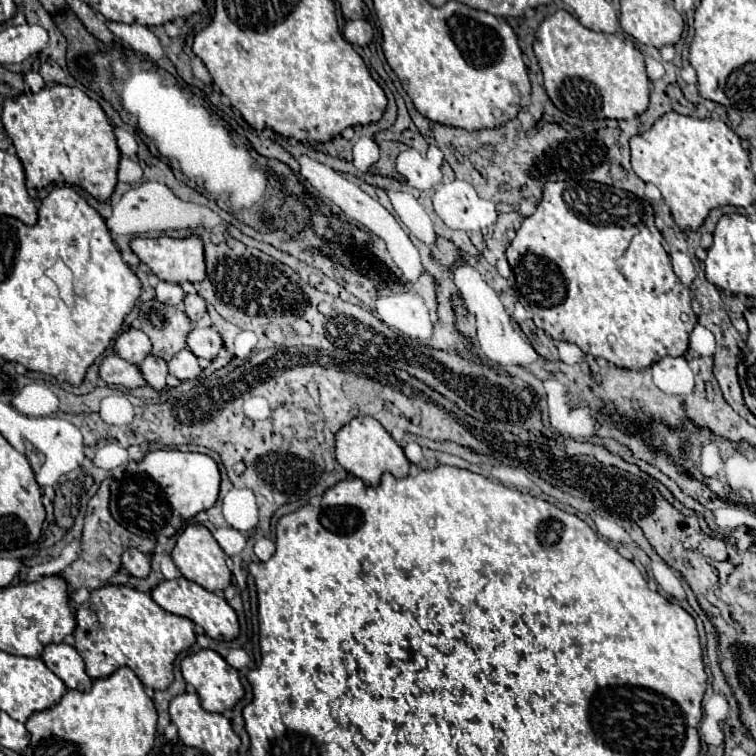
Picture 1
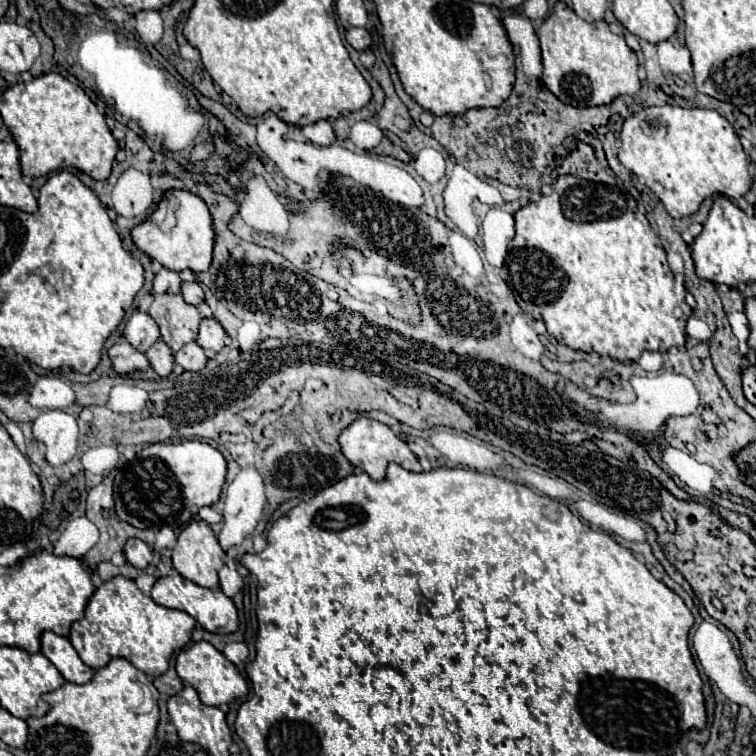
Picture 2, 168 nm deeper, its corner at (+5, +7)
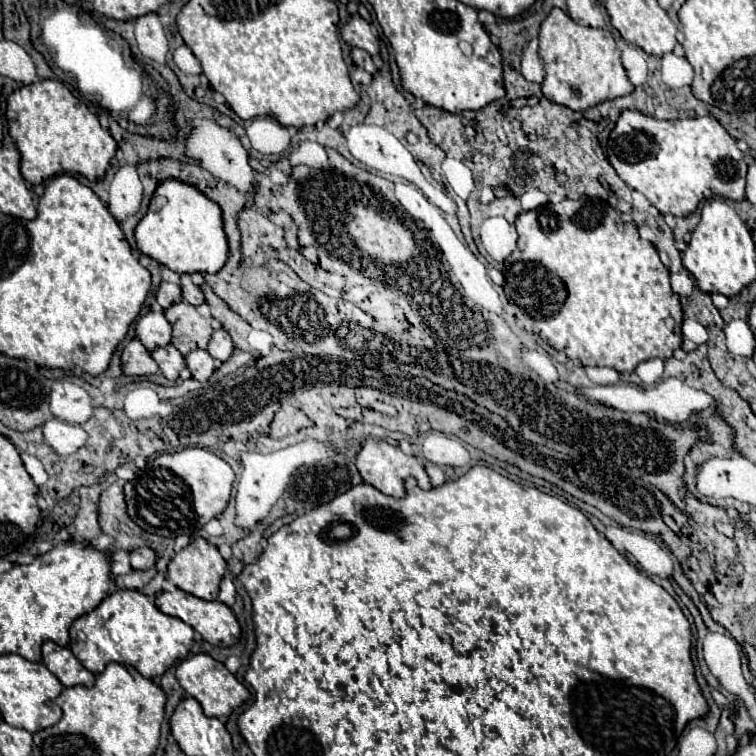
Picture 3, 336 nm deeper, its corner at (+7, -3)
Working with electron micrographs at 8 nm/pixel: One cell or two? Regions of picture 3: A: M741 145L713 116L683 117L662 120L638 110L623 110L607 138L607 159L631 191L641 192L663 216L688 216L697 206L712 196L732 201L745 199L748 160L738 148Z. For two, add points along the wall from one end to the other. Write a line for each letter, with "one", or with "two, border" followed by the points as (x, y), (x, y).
A: one

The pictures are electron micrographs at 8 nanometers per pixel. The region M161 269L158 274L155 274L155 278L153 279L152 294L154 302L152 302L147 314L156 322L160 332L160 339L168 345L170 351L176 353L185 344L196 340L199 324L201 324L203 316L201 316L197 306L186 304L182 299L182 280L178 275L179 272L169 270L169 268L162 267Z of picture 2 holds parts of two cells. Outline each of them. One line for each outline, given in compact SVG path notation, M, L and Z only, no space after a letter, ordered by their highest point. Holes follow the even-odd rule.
M161 268L158 274L155 274L152 293L157 294L175 294L181 295L182 280L178 275L179 272Z
M152 294L154 302L147 314L156 322L160 339L170 351L176 353L185 344L194 342L203 319L199 308L186 304L181 295Z

